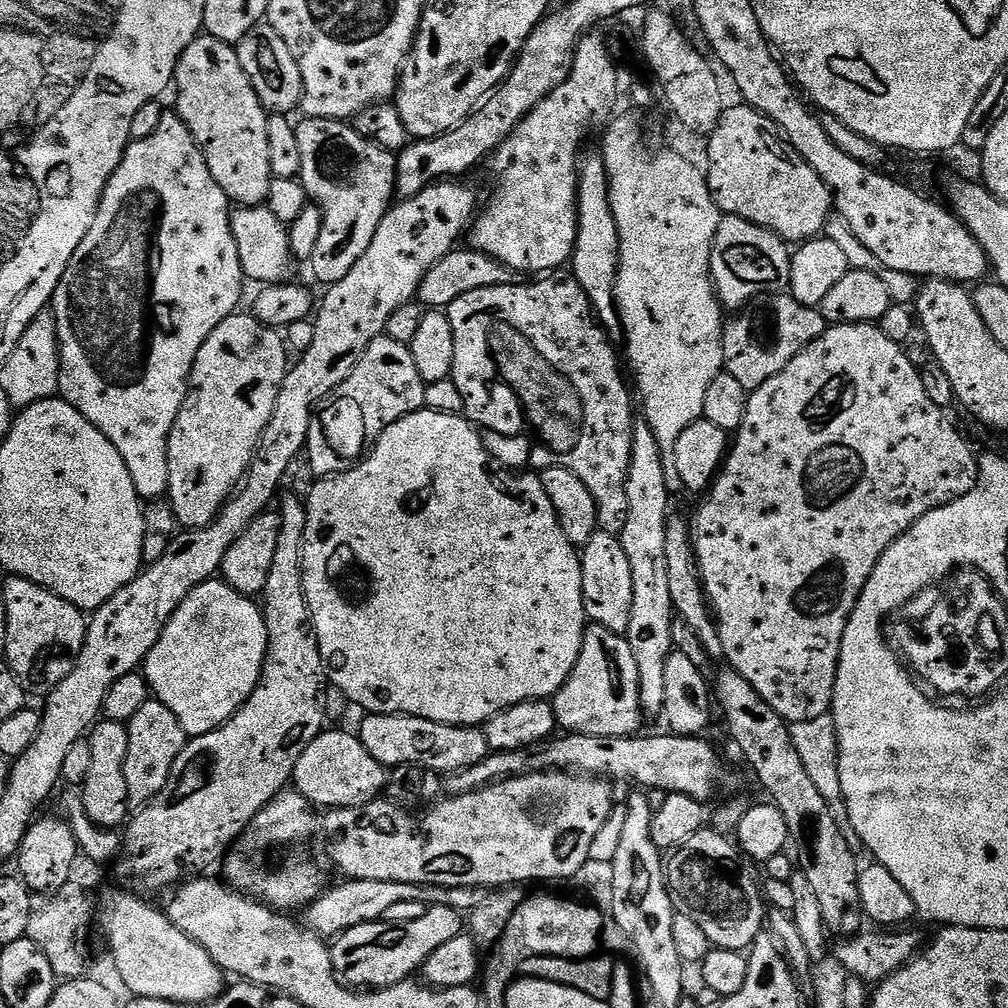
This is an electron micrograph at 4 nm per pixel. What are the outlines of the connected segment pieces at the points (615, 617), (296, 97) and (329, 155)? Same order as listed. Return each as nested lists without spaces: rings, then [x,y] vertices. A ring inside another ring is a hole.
[[[597,530],[580,557],[584,615],[591,623],[600,624],[611,632],[627,633],[630,626],[630,606],[634,602],[634,578],[630,578],[630,561],[622,550],[619,535]]]
[[[261,22],[254,25],[250,34],[235,45],[235,50],[242,62],[242,70],[246,70],[246,78],[250,78],[258,98],[269,113],[292,114],[292,111],[295,113],[299,109],[304,93],[302,74],[298,70],[298,62],[294,62],[294,54],[290,54],[290,46],[282,42],[272,24]]]
[[[309,116],[296,124],[298,134],[298,150],[302,153],[302,170],[299,181],[308,192],[308,199],[319,208],[322,218],[322,230],[318,234],[318,246],[314,246],[314,254],[310,261],[316,280],[323,286],[331,286],[342,282],[354,262],[366,254],[370,242],[374,242],[374,233],[394,203],[396,190],[396,156],[382,146],[362,138],[351,123],[343,120],[327,120]]]

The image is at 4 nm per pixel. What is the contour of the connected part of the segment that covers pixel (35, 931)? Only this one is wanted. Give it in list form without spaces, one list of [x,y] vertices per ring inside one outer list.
[[[77,882],[62,886],[62,890],[37,899],[32,905],[30,926],[27,939],[38,946],[42,954],[46,954],[46,962],[54,970],[61,981],[74,980],[85,975],[84,967],[88,964],[88,952],[79,948],[80,939],[88,932],[88,927],[94,924],[94,900],[88,897],[88,892]]]

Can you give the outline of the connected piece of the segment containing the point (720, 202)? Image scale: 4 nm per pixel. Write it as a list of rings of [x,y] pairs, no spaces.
[[[743,102],[725,107],[718,126],[707,137],[708,168],[706,175],[712,200],[724,216],[746,218],[746,222],[754,222],[775,236],[781,236],[786,242],[803,242],[817,239],[827,229],[830,217],[834,212],[832,192],[826,182],[811,166],[794,150],[794,146],[785,138],[784,133],[766,114],[748,107]]]

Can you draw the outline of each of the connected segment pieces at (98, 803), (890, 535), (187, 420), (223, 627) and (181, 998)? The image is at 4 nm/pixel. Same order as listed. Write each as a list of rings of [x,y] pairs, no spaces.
[[[101,719],[93,727],[87,739],[90,742],[91,761],[90,774],[86,774],[82,785],[84,809],[98,827],[119,829],[130,816],[126,794],[126,770],[124,769],[126,750],[130,746],[128,725],[119,720]]]
[[[875,323],[834,324],[829,326],[810,346],[806,346],[770,382],[762,382],[748,397],[746,418],[735,433],[734,443],[707,493],[704,505],[696,512],[696,524],[691,529],[696,550],[696,563],[704,585],[706,599],[720,629],[723,659],[766,698],[766,702],[782,719],[797,724],[810,718],[831,713],[834,686],[840,661],[842,634],[846,622],[870,578],[878,558],[899,536],[906,534],[914,522],[918,522],[935,508],[945,508],[950,502],[962,498],[976,487],[978,456],[972,453],[964,436],[952,425],[949,413],[934,404],[923,386],[921,369],[904,353],[899,344],[890,342]]]
[[[251,314],[240,315],[226,317],[212,331],[210,338],[202,342],[202,350],[198,350],[198,358],[192,367],[192,378],[188,381],[188,393],[182,402],[182,410],[178,410],[178,418],[170,430],[170,482],[166,496],[176,515],[177,525],[188,530],[205,528],[211,520],[215,520],[229,496],[245,479],[260,436],[270,422],[270,414],[274,414],[278,390],[290,367],[290,352],[285,337],[277,329],[267,328],[258,322]]]
[[[213,578],[200,584],[174,610],[162,630],[154,650],[145,658],[142,674],[148,680],[151,695],[163,702],[178,718],[185,737],[210,734],[235,714],[254,694],[268,653],[268,631],[261,605],[253,597],[234,590],[223,579]]]
[[[112,888],[98,896],[98,928],[108,939],[112,960],[120,980],[132,991],[133,997],[169,1000],[178,1006],[200,1004],[207,1006],[216,1000],[226,987],[226,974],[178,926],[170,922],[163,911],[151,908],[144,900]]]

